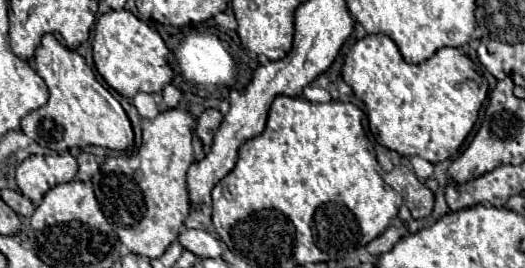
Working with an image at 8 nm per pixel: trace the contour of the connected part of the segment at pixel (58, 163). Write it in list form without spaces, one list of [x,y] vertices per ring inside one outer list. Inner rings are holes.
[[[31,155],[17,167],[17,185],[25,197],[37,205],[47,189],[73,181],[77,177],[77,161],[67,155]]]

